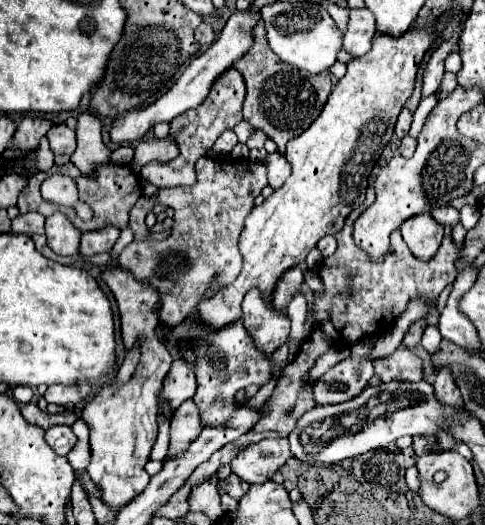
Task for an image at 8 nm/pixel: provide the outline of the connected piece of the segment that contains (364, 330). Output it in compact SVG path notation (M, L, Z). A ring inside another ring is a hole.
M369 186L365 202L355 208L347 218L341 228L341 232L335 232L333 236L337 238L337 250L329 258L325 258L319 266L319 276L325 282L325 294L317 296L315 294L315 318L321 324L319 328L329 336L329 340L337 340L337 344L355 344L361 338L367 336L377 336L383 330L393 324L393 320L405 312L409 300L413 296L425 296L429 304L433 304L433 310L437 310L437 298L441 290L451 284L457 276L455 272L455 260L459 256L459 248L453 244L451 236L443 238L443 244L439 252L435 254L433 260L429 262L419 262L407 244L403 242L400 230L395 230L390 236L389 254L385 262L369 262L365 252L355 246L351 232L353 232L353 222L355 218L371 206L375 200L375 192Z

